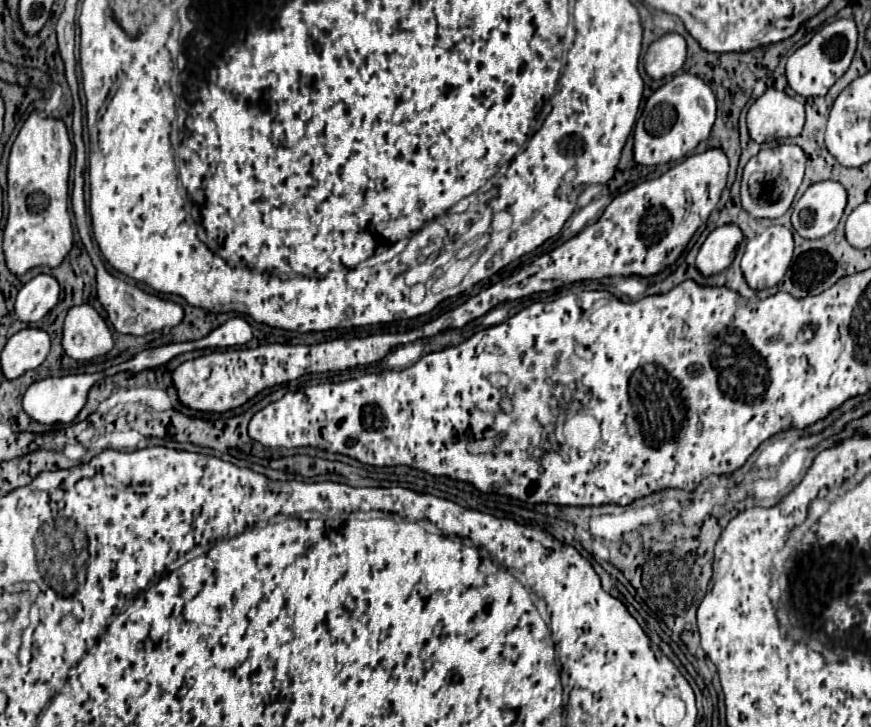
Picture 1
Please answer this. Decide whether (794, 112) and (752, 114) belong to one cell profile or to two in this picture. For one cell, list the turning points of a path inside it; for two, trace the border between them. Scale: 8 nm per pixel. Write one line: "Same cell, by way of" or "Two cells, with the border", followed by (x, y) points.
Same cell, by way of (773, 107)

